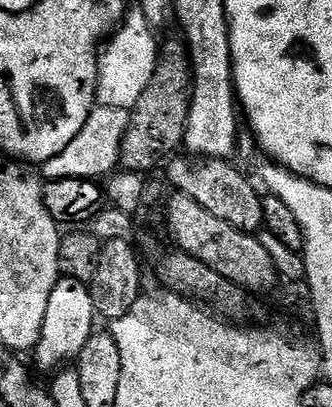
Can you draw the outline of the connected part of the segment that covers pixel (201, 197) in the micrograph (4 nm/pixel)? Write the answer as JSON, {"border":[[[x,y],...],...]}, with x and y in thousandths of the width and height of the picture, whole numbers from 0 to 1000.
{"border":[[[530,381],[503,398],[506,445],[527,472],[554,474],[584,489],[633,528],[657,528],[669,548],[693,548],[693,558],[717,558],[732,572],[780,575],[795,563],[789,528],[789,484],[771,477],[771,464],[675,391],[614,391],[587,405],[581,388],[566,381]]]}

